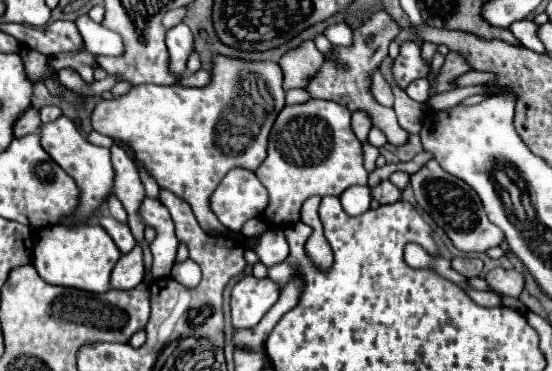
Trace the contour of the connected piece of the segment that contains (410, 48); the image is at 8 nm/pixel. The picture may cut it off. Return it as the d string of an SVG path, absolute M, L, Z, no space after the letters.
M406 40L400 46L400 54L392 66L392 76L394 76L396 86L404 90L408 88L410 82L418 78L428 78L430 74L432 74L432 66L422 58L420 44L414 40Z

